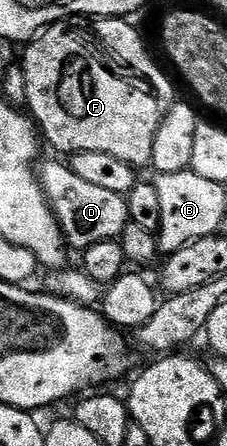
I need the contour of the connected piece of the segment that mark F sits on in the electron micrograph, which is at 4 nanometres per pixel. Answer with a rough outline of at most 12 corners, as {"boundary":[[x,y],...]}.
{"boundary":[[125,18],[28,45],[44,143],[141,170],[173,84]]}

